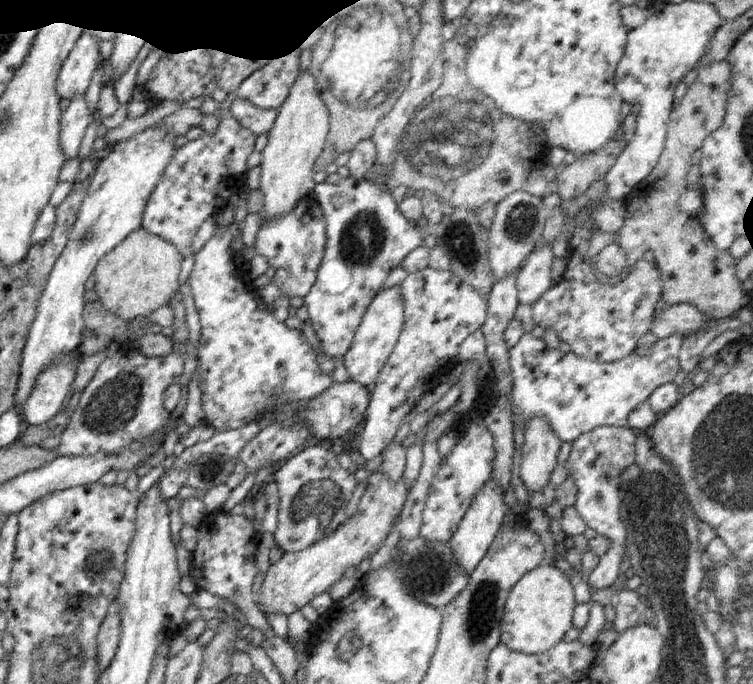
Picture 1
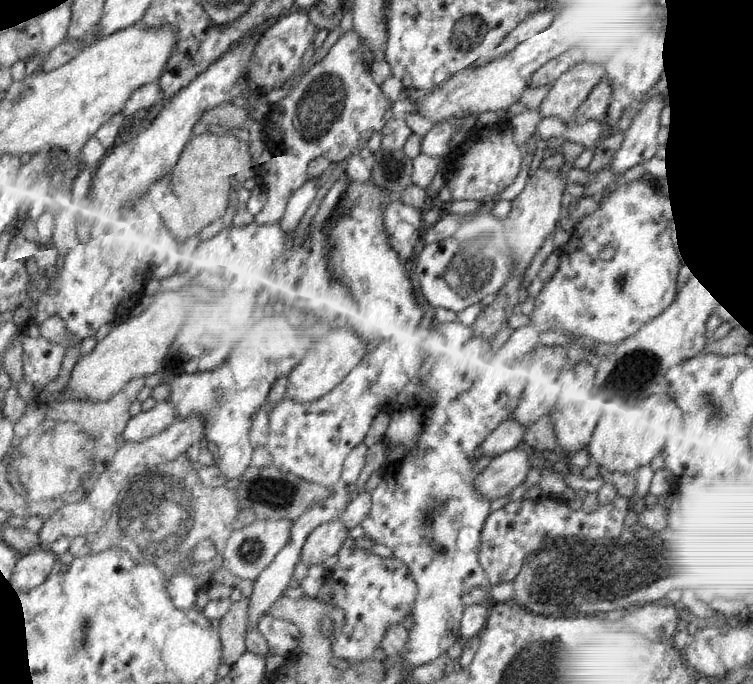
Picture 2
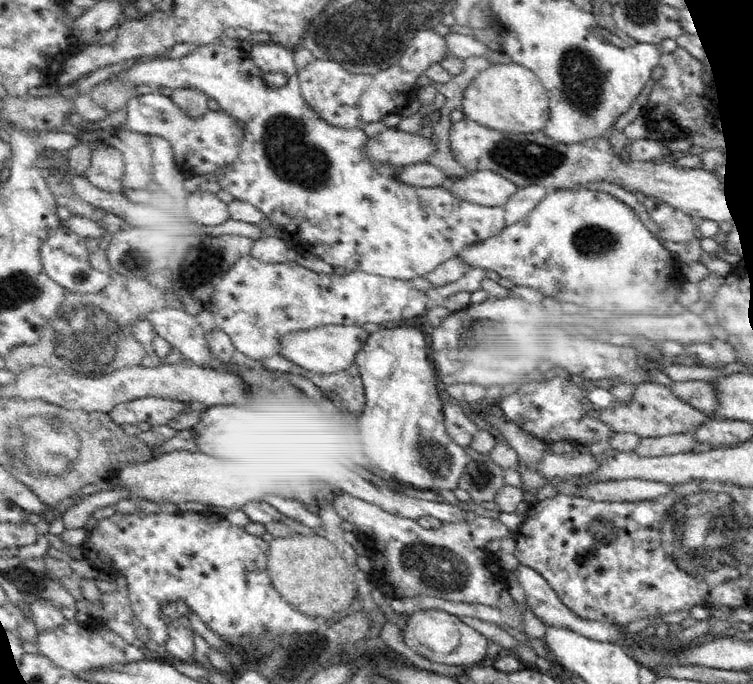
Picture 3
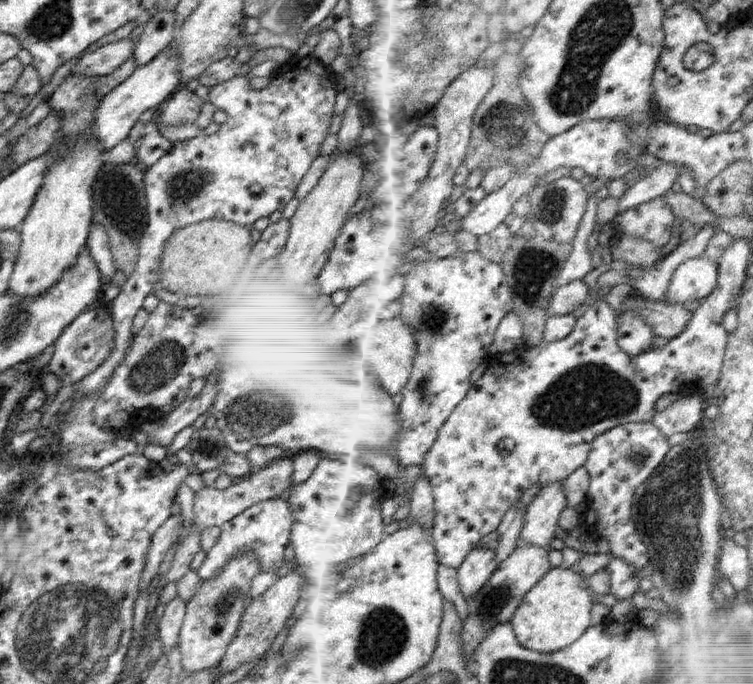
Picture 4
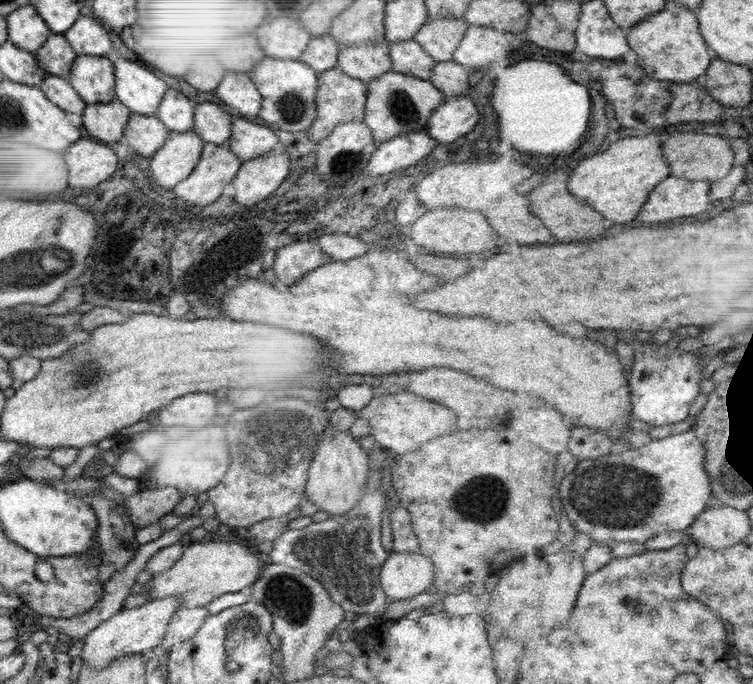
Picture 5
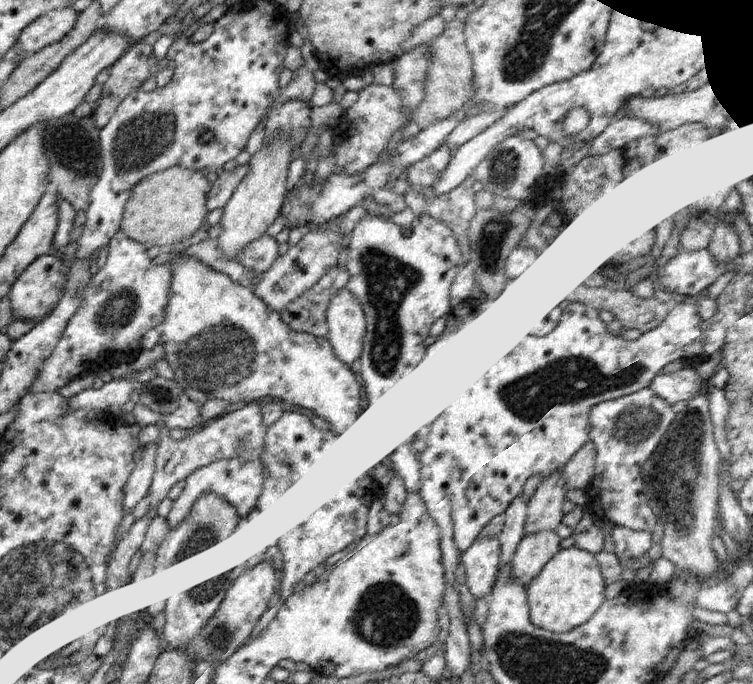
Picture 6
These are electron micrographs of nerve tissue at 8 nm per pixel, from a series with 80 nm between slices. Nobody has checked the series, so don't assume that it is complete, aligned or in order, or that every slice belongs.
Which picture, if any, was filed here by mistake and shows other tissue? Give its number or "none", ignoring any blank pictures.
5

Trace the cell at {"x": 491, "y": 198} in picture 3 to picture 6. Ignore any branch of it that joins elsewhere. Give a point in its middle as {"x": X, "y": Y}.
{"x": 483, "y": 557}

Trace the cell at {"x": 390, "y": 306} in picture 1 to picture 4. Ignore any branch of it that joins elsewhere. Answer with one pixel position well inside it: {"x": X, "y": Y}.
{"x": 393, "y": 348}

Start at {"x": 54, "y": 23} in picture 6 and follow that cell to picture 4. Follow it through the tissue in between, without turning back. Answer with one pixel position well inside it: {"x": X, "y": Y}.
{"x": 100, "y": 63}

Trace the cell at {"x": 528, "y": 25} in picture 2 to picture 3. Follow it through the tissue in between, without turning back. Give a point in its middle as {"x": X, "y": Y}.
{"x": 633, "y": 489}

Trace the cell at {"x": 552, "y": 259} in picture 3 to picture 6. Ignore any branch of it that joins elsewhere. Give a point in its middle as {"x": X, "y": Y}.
{"x": 380, "y": 607}

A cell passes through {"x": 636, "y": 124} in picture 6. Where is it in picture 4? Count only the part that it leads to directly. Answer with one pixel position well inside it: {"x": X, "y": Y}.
{"x": 660, "y": 182}

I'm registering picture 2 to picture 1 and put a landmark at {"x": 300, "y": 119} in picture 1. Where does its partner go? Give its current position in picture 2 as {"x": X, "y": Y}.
{"x": 85, "y": 381}

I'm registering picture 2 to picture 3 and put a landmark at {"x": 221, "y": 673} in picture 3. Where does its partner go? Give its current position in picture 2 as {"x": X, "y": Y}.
{"x": 84, "y": 166}

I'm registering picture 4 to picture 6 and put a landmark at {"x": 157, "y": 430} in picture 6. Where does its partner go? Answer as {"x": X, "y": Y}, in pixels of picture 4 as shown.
{"x": 195, "y": 478}

